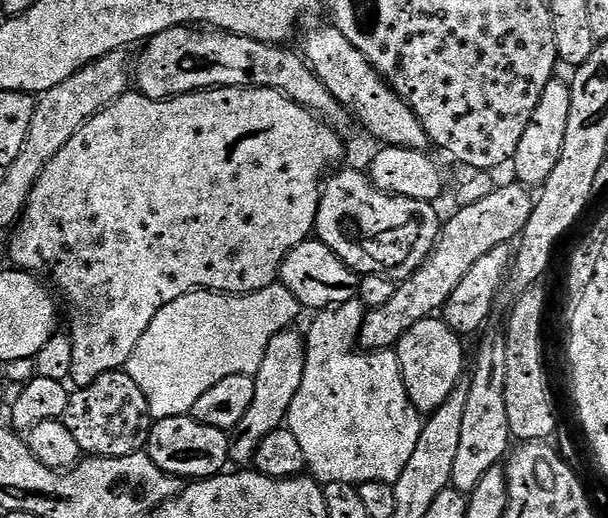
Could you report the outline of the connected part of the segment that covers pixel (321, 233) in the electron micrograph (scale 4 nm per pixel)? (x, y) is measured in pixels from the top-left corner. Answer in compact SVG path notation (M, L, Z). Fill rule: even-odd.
M364 171L336 172L324 181L321 189L315 225L316 239L322 240L350 270L361 276L381 275L394 282L409 279L423 266L424 260L437 244L443 220L437 217L433 209L436 207L428 200L412 200L406 196L390 196L387 192L380 192Z

